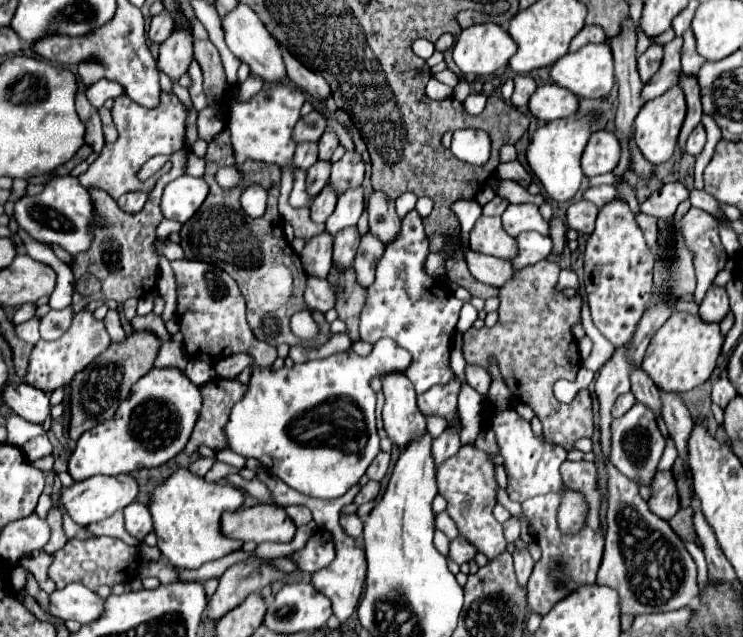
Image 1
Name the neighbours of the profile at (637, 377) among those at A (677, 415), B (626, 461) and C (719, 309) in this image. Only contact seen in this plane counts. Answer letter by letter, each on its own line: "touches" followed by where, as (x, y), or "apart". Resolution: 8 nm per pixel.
A: touches (660, 404)
B: touches (647, 407)
C: apart

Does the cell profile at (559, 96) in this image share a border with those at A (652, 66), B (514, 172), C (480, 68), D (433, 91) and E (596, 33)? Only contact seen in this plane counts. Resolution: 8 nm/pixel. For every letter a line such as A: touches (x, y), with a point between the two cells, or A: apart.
A: apart
B: apart
C: apart
D: apart
E: apart

